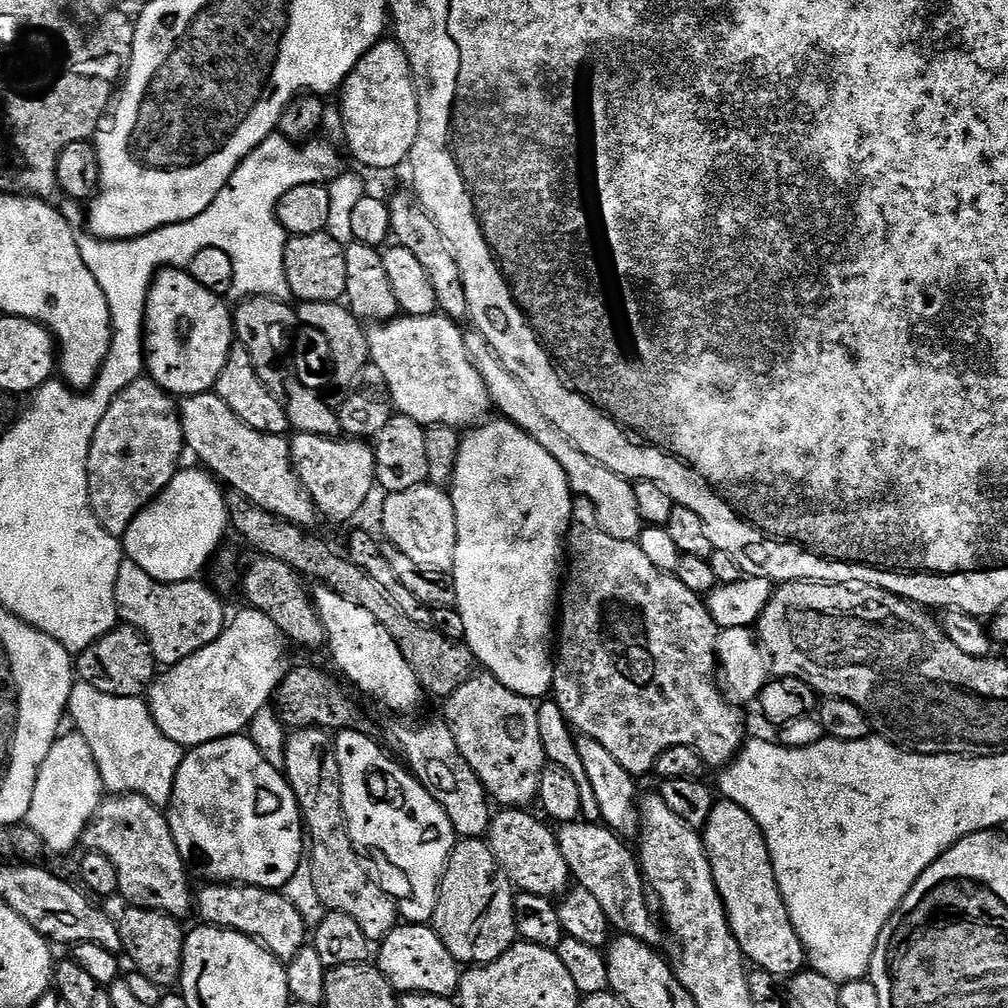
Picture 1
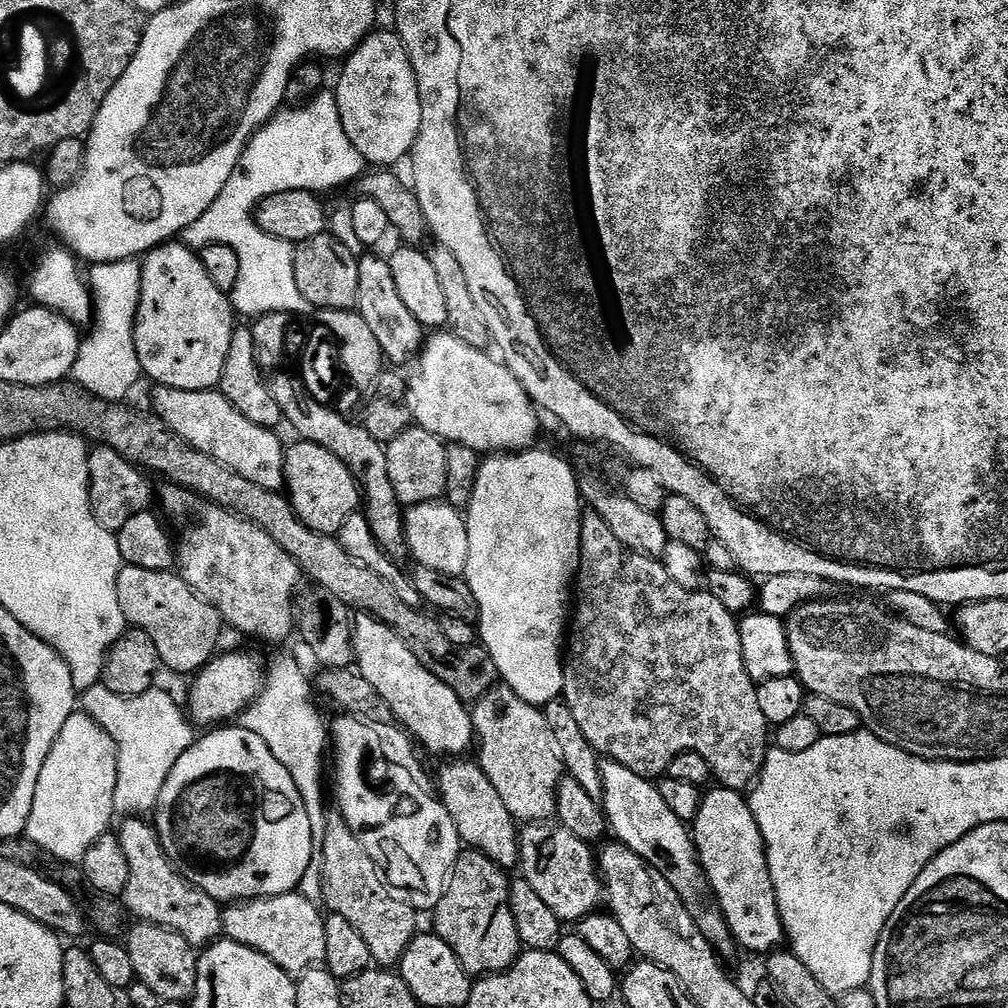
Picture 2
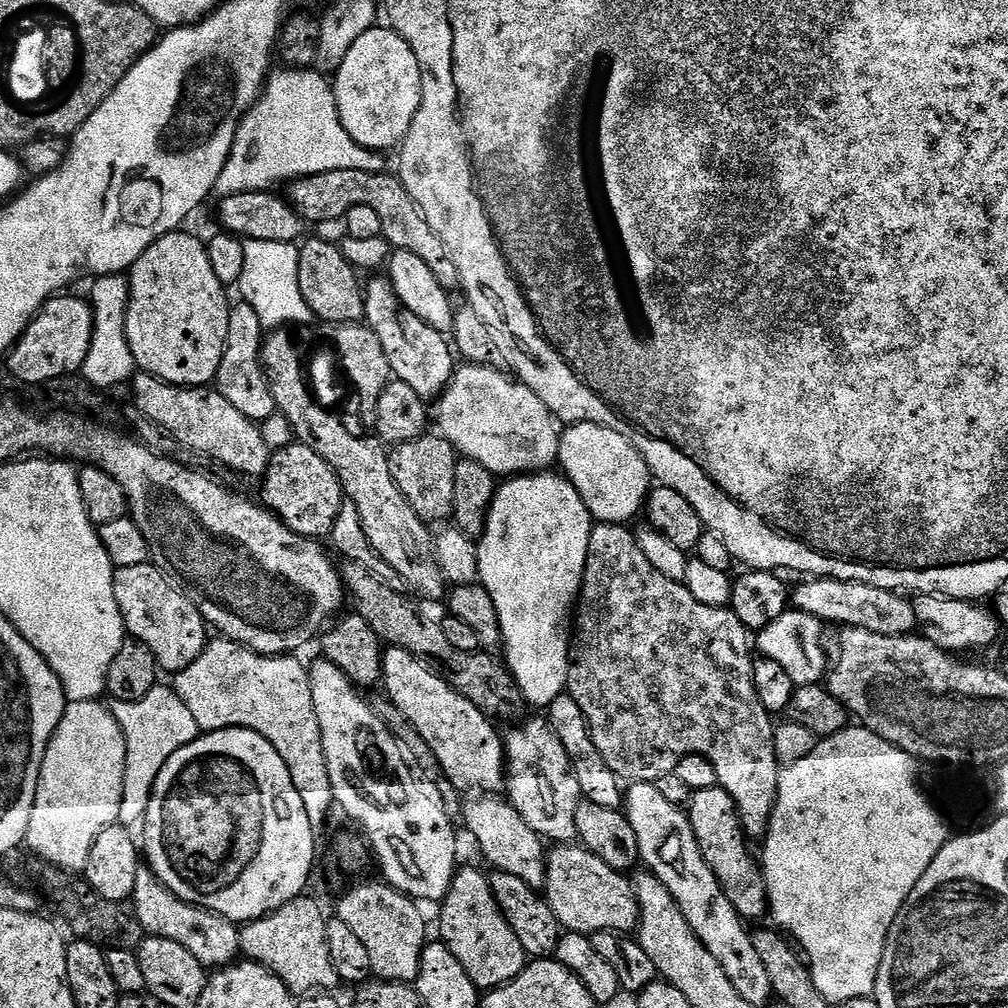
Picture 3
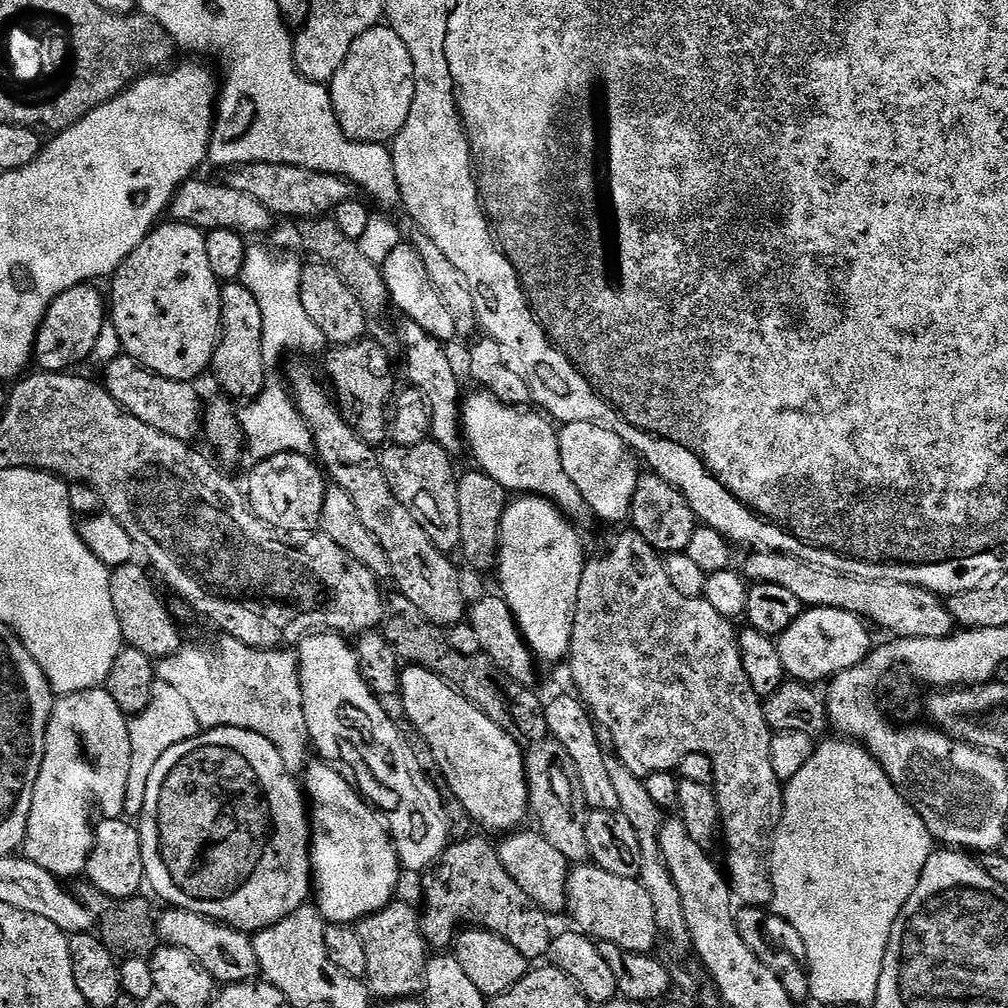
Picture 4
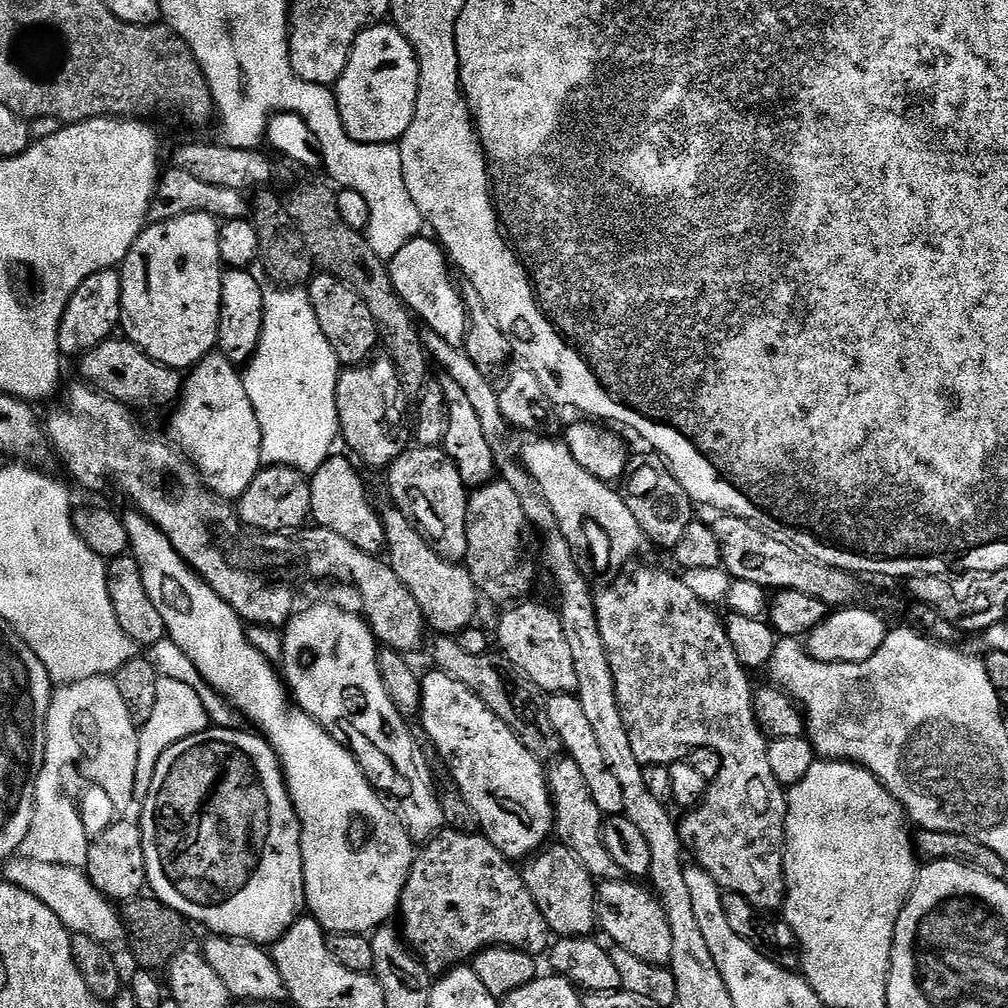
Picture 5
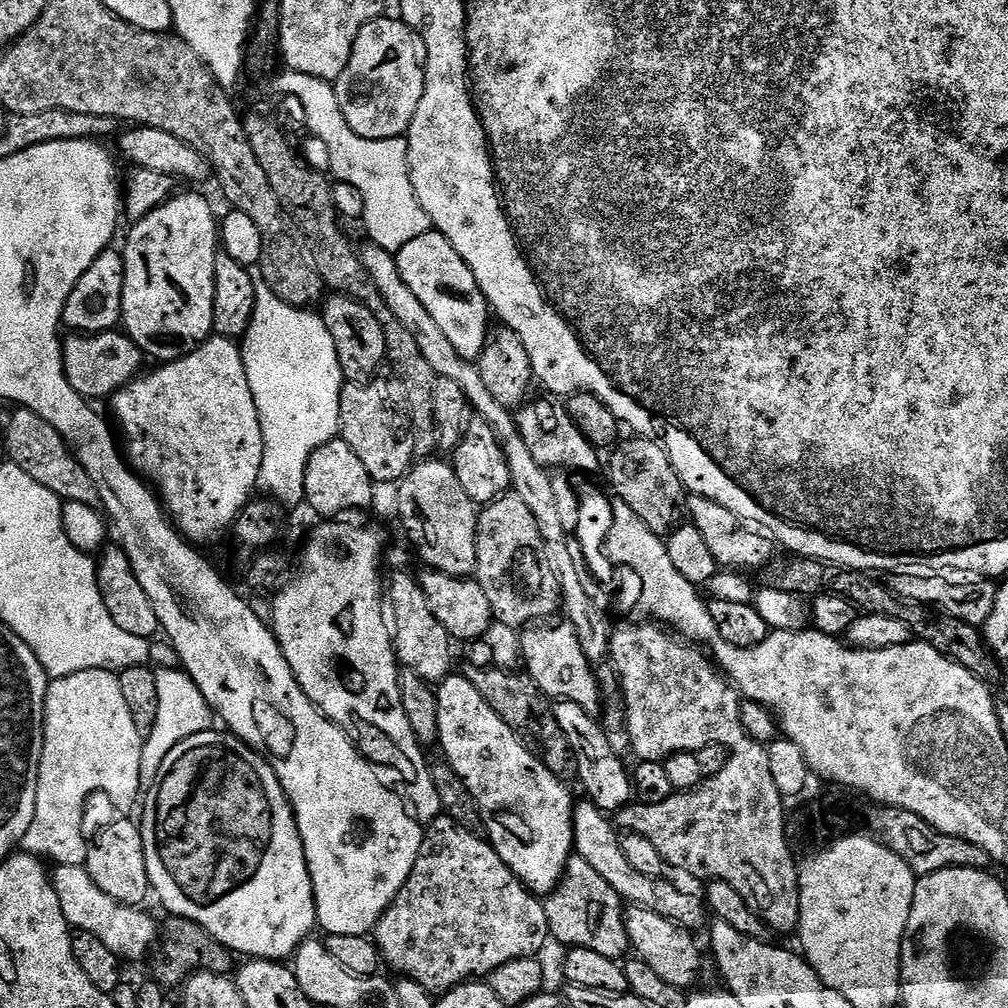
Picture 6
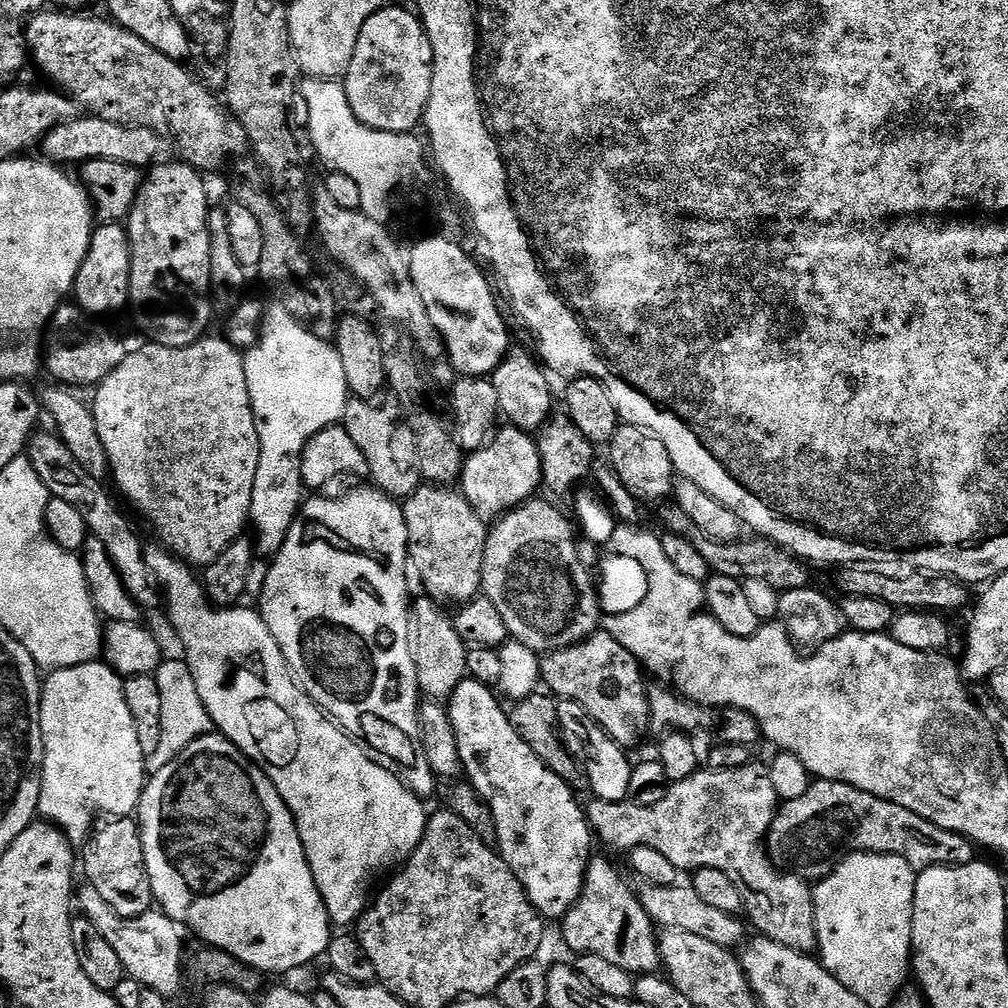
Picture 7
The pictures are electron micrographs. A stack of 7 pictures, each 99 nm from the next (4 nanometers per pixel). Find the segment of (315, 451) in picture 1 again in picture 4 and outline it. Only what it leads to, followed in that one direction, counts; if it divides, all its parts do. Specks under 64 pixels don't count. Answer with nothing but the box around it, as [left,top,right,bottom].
[246,452,330,534]

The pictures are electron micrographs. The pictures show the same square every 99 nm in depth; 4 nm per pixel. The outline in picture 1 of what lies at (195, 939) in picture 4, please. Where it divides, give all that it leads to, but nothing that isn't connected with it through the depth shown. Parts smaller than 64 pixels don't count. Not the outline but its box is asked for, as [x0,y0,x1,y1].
[82,794,194,918]

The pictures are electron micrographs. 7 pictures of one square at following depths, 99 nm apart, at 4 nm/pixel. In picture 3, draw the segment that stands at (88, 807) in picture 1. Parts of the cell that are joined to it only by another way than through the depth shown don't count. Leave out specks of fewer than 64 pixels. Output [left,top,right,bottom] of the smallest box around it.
[26,700,126,873]

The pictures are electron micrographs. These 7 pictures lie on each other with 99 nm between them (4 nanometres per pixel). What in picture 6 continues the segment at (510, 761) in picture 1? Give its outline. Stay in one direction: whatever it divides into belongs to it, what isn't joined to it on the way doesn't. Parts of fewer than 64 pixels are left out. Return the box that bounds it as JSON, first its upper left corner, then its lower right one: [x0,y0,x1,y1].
[572,798,706,930]

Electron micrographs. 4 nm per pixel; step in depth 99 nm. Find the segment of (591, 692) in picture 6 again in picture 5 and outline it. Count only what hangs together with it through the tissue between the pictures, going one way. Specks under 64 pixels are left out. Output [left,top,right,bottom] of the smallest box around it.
[494,602,578,695]

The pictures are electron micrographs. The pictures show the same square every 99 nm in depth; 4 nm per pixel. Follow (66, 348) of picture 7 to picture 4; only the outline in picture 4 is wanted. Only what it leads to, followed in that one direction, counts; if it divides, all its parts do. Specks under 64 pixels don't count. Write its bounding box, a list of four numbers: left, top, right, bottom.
[103,354,202,442]

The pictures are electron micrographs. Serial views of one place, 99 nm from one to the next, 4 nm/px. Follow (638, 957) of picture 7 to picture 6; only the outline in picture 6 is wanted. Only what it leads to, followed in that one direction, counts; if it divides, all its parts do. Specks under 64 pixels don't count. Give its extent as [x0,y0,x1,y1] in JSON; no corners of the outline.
[543,854,629,960]

